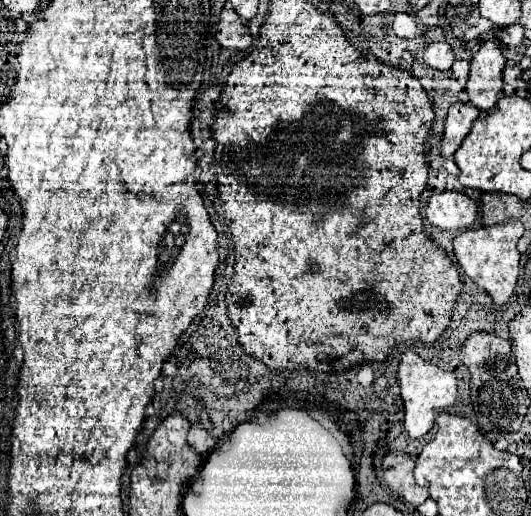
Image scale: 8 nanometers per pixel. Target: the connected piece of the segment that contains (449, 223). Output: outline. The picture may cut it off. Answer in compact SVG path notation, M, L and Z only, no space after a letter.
M439 192L429 198L427 220L443 230L465 230L477 218L477 204L461 192Z

